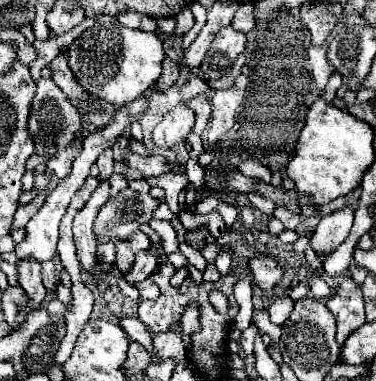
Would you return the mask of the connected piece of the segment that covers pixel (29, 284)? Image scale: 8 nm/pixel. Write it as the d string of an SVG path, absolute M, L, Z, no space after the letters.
M22 261L18 265L18 281L28 297L28 303L26 303L26 307L18 309L18 327L16 329L20 329L24 325L28 313L38 309L46 297L46 289L42 285L42 273L40 273L38 261Z

